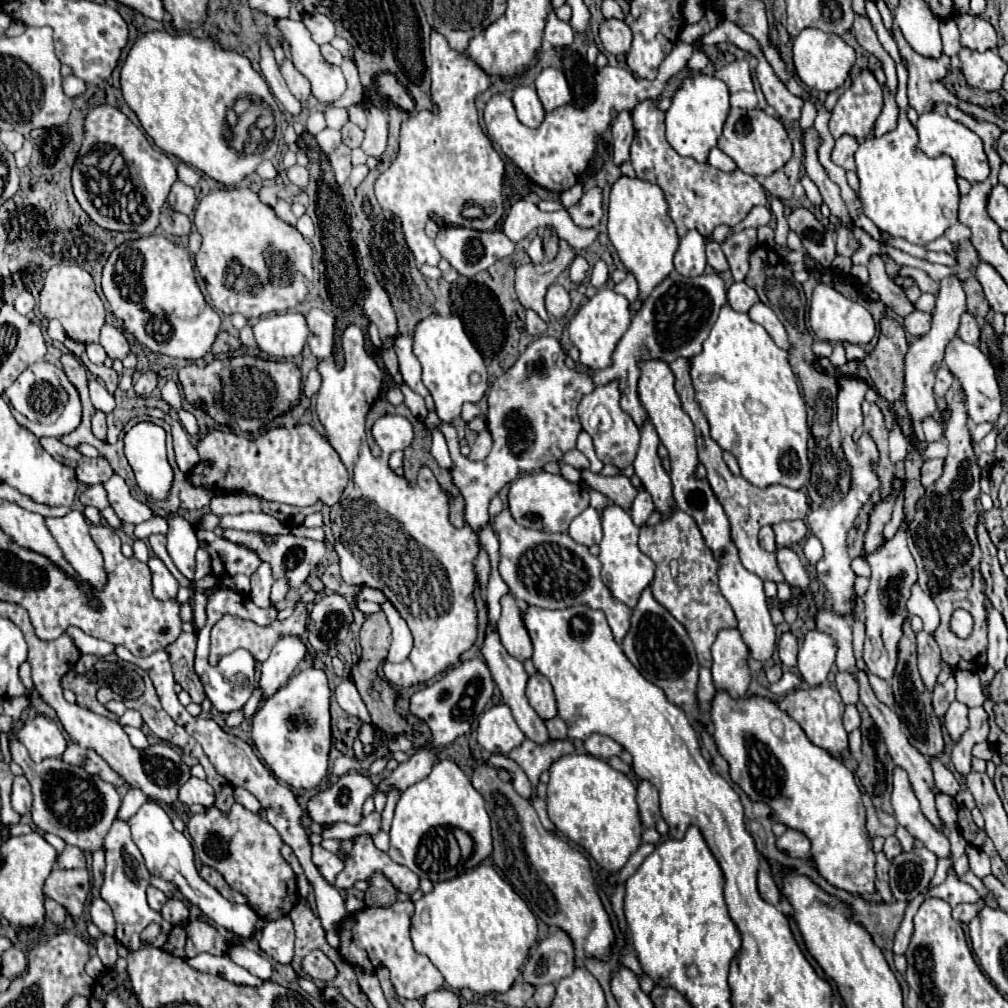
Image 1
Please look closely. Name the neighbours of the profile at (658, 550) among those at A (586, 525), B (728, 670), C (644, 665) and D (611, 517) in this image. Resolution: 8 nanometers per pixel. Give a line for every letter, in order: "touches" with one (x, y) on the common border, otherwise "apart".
A: apart
B: touches (714, 641)
C: touches (678, 622)
D: touches (646, 556)

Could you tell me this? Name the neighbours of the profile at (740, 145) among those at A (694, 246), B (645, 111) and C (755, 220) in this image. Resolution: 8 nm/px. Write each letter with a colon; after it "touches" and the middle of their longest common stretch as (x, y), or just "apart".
A: apart
B: touches (748, 174)
C: apart

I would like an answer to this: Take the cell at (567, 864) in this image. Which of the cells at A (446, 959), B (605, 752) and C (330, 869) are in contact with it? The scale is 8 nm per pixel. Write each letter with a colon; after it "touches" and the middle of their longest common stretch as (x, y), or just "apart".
A: touches (514, 889)
B: apart
C: apart

